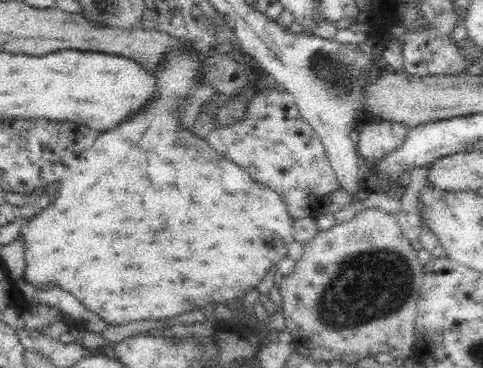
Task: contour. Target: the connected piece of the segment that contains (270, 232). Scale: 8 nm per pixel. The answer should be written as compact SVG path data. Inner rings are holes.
M182 39L182 46L168 52L164 56L165 60L159 65L159 68L152 71L157 83L157 92L152 101L148 101L143 108L140 108L134 115L126 116L124 122L118 124L118 128L112 128L110 132L99 132L98 140L94 140L94 146L88 148L76 158L76 162L64 171L62 180L58 180L58 186L54 190L55 198L51 200L47 208L38 209L37 206L34 214L26 217L25 222L19 230L18 238L21 238L24 256L24 271L21 277L25 282L30 283L37 290L47 289L48 286L60 286L62 290L68 290L74 298L78 298L90 312L98 314L106 324L118 326L118 324L128 324L128 322L138 322L138 320L160 320L163 318L172 318L177 314L184 314L194 309L203 309L206 304L212 302L232 302L240 296L244 296L250 288L254 288L260 278L266 276L266 272L282 260L288 252L288 244L294 241L292 237L292 220L288 216L286 204L280 200L280 196L262 184L256 184L250 180L250 176L238 168L234 162L226 160L222 154L218 154L214 148L211 148L205 139L192 133L193 127L183 128L180 126L180 116L187 106L186 100L193 96L194 91L200 88L204 80L204 62L214 53L224 53L226 57L234 59L243 58L242 50L238 45L237 39L230 42L216 42L208 46L201 45L196 40Z

